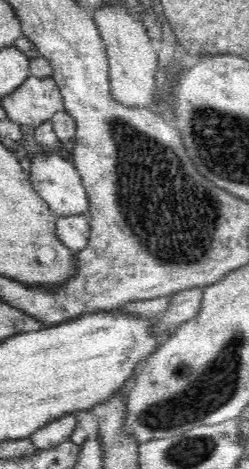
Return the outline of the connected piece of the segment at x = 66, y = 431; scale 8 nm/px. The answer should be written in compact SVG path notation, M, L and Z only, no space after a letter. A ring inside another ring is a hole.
M66 413L58 419L46 423L44 427L38 428L38 431L34 431L30 435L30 440L40 450L52 449L52 447L58 447L62 441L71 439L74 429L76 429L76 414Z

